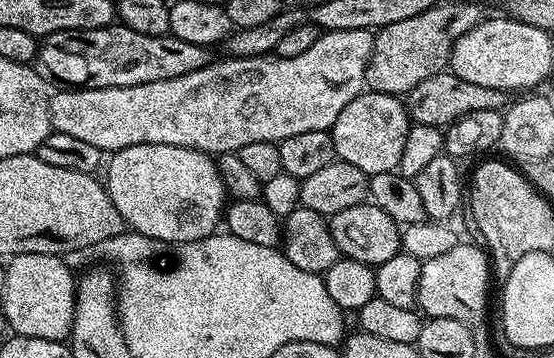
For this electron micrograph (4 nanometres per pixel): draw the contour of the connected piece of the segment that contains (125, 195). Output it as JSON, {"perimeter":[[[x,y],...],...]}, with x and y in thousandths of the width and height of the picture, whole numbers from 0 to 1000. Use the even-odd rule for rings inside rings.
{"perimeter":[[[244,405],[208,419],[200,439],[191,525],[206,578],[244,648],[312,679],[363,673],[392,648],[408,542],[377,430],[312,405]]]}

